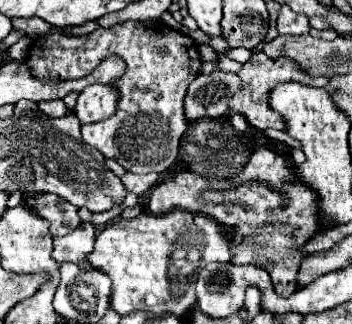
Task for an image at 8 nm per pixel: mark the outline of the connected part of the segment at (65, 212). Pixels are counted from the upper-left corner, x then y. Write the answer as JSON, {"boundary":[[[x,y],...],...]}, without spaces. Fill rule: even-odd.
{"boundary":[[[47,192],[37,194],[37,196],[33,194],[33,196],[25,198],[25,204],[29,208],[35,208],[35,212],[49,222],[51,236],[65,236],[81,224],[81,218],[77,214],[79,208],[69,204],[61,196],[53,196]]]}

